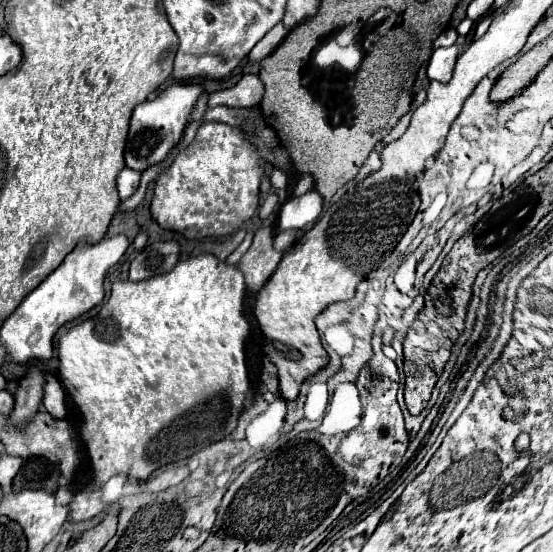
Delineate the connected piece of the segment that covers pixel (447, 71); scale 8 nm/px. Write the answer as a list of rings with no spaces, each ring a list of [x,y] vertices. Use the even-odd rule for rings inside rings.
[[[458,46],[450,48],[436,48],[430,62],[428,62],[428,78],[438,82],[448,82],[452,78],[452,68],[458,58]]]

